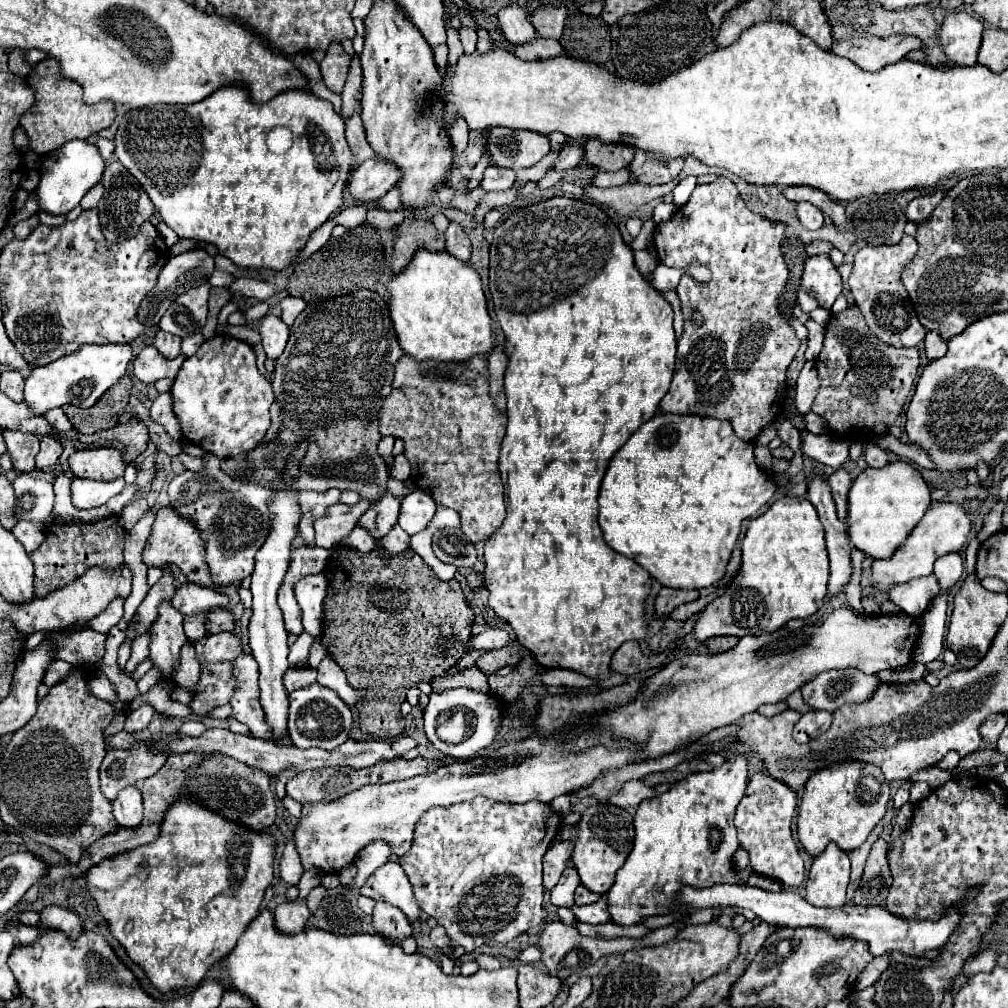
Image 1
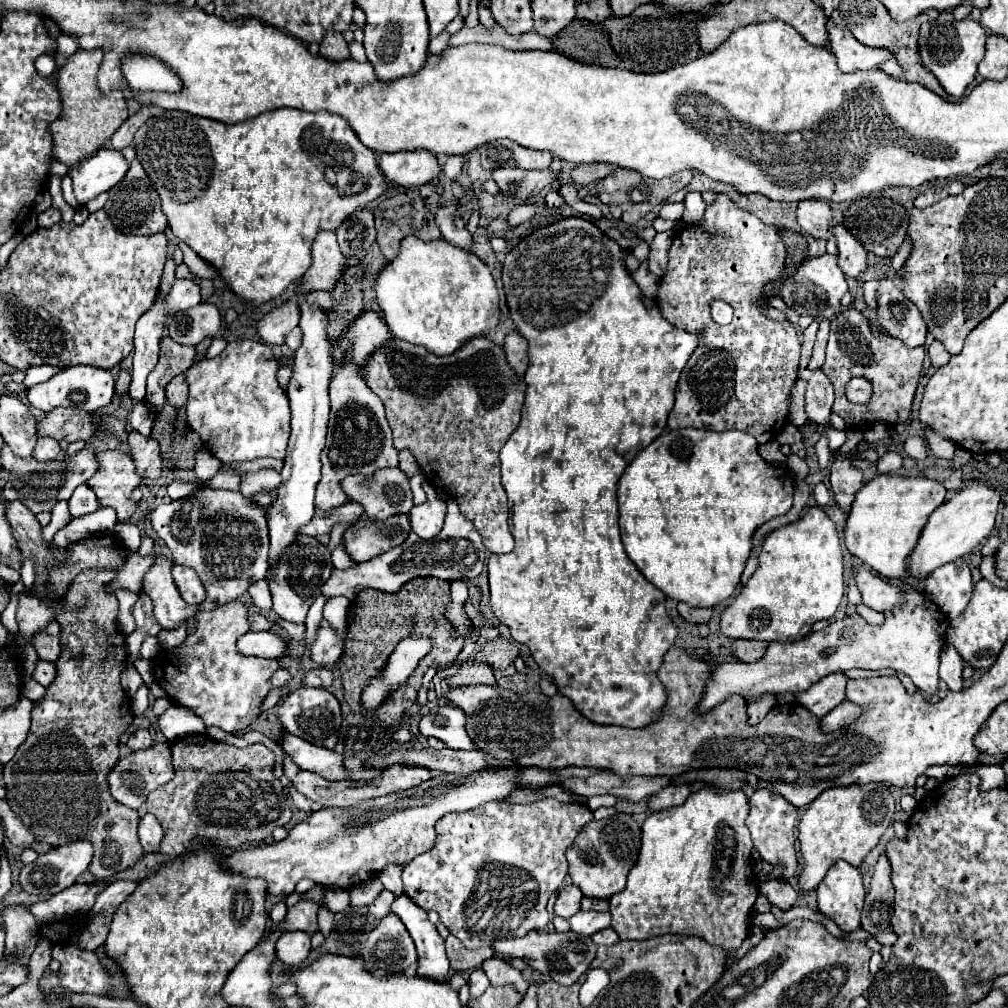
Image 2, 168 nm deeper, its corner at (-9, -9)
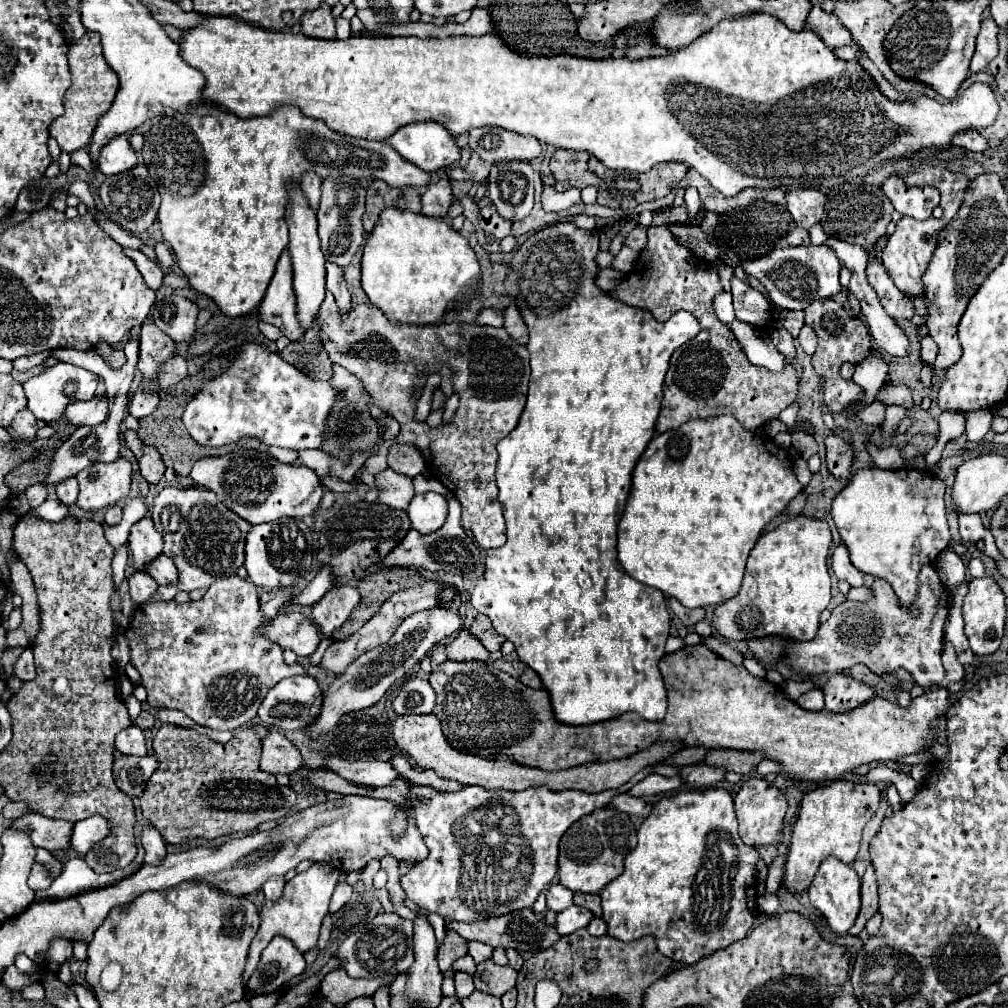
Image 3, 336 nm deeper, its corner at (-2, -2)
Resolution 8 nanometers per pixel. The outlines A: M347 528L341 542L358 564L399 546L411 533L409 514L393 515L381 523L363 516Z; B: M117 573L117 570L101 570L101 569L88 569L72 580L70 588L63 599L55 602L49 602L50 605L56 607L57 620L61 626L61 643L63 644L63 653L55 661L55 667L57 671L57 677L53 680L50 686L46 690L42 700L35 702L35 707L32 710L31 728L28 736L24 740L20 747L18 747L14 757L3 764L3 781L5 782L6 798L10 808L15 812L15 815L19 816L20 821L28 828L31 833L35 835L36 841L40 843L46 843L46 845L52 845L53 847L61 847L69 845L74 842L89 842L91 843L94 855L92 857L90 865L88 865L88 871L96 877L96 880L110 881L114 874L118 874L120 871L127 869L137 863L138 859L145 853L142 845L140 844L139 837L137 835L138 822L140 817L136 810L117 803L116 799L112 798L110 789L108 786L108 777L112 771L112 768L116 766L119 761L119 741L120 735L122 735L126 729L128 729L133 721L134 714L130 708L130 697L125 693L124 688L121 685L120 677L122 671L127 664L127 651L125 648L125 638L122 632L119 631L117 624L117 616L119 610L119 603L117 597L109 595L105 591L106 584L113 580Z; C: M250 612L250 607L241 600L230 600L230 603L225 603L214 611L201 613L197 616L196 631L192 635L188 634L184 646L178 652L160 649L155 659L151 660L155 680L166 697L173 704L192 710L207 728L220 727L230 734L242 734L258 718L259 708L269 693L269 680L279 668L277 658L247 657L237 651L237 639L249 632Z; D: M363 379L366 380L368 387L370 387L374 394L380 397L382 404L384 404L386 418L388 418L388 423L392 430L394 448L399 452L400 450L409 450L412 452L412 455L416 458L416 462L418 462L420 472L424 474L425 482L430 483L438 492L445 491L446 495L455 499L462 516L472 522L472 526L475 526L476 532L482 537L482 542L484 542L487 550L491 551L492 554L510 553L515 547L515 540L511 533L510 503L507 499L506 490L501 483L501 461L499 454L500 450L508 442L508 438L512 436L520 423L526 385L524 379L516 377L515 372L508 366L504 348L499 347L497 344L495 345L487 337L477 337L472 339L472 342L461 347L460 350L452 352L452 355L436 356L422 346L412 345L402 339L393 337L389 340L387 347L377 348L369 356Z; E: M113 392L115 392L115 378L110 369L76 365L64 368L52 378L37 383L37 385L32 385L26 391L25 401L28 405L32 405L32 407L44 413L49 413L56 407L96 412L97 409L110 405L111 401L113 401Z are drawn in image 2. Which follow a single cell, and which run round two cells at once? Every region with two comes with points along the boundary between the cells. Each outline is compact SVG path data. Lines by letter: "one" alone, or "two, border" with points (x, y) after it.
A: one
B: one
C: one
D: one
E: one

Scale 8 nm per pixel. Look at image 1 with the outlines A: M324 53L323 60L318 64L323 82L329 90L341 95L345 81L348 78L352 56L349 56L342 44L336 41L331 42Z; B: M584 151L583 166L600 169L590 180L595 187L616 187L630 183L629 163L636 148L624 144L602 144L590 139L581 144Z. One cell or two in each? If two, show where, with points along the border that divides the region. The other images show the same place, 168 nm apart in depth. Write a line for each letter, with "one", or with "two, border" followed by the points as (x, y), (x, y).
A: one
B: two, border (627, 168), (623, 167), (617, 171), (600, 171)

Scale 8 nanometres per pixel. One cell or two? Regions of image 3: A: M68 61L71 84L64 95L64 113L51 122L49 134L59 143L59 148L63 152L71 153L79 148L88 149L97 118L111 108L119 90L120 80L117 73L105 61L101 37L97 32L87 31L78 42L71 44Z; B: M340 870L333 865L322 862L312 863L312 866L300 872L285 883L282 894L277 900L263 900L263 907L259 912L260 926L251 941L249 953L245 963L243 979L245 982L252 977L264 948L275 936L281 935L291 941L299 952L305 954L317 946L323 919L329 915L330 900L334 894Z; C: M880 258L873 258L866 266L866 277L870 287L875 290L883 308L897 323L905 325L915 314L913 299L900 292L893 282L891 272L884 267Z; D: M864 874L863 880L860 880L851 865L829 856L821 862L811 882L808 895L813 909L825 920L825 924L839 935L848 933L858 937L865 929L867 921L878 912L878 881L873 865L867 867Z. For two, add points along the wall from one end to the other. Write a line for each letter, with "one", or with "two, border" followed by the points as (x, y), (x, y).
A: one
B: one
C: one
D: two, border (860, 880), (859, 910), (852, 925), (847, 930), (848, 932)

